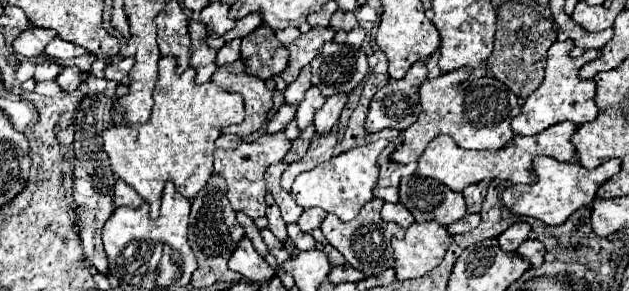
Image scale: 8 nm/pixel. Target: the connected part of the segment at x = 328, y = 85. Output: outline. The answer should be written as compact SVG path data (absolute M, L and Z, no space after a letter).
M328 41L322 53L310 63L312 85L320 87L324 97L340 91L350 93L368 73L368 59L360 47Z

